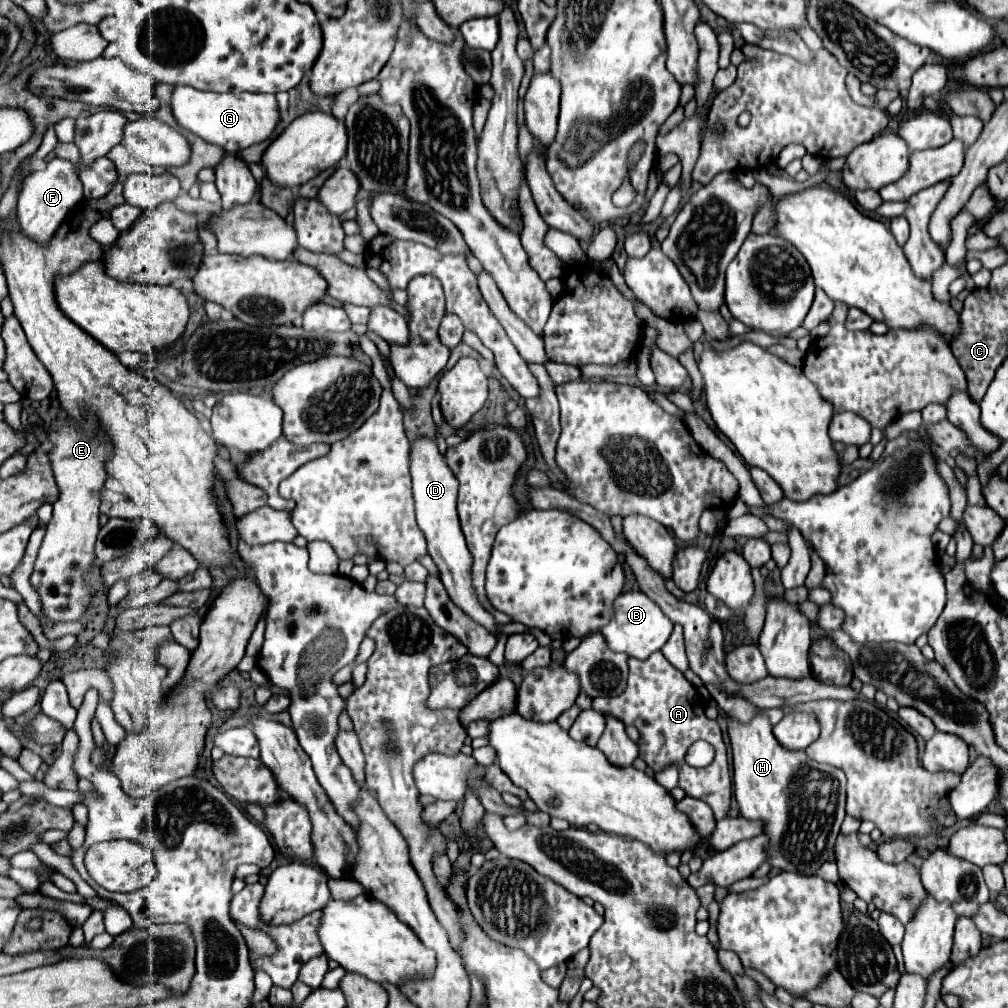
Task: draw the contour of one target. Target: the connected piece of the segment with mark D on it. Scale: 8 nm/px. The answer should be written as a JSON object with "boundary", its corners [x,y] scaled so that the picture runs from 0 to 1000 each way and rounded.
{"boundary":[[[416,433],[408,438],[406,458],[408,458],[414,520],[422,528],[426,552],[430,554],[430,558],[434,560],[434,563],[438,567],[438,577],[439,577],[443,589],[461,609],[465,609],[471,617],[479,619],[481,623],[485,623],[487,627],[493,629],[491,615],[487,615],[485,607],[479,607],[479,603],[475,603],[475,597],[471,595],[471,587],[467,583],[467,575],[465,575],[467,573],[467,569],[465,569],[467,550],[463,546],[463,540],[461,540],[461,534],[459,534],[459,528],[457,528],[457,522],[455,522],[455,514],[453,514],[451,500],[453,500],[455,478],[453,478],[451,470],[443,462],[443,458],[441,458],[439,450],[436,448],[432,437],[422,435],[422,433]]]}

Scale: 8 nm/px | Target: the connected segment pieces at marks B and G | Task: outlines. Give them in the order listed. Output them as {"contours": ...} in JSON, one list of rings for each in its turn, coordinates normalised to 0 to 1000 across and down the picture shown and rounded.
{"contours":[[[[618,587],[614,595],[610,595],[610,611],[606,613],[606,619],[596,625],[604,643],[608,647],[620,647],[628,653],[642,653],[648,647],[656,645],[656,641],[662,637],[664,629],[668,627],[668,617],[658,611],[658,605],[638,587]]],[[[174,85],[170,107],[176,121],[184,129],[199,135],[203,141],[219,145],[223,151],[229,153],[235,153],[251,143],[265,139],[279,119],[273,93],[249,93],[249,91],[217,93],[201,91],[189,85]]]]}

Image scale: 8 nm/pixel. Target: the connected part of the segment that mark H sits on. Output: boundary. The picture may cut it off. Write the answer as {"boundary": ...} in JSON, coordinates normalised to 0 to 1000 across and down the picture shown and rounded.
{"boundary":[[[757,706],[749,708],[741,718],[737,718],[737,716],[733,716],[733,714],[725,712],[725,710],[721,710],[721,728],[723,728],[725,744],[727,744],[727,788],[729,788],[729,794],[731,794],[731,798],[733,798],[733,804],[735,804],[735,808],[737,808],[739,812],[743,812],[743,813],[757,813],[757,815],[759,815],[759,827],[765,831],[761,855],[763,855],[765,859],[777,861],[777,863],[781,863],[781,865],[793,865],[793,867],[803,867],[803,869],[809,867],[809,863],[811,863],[816,855],[820,855],[820,853],[826,849],[828,831],[830,831],[832,819],[834,819],[834,815],[836,815],[836,812],[838,812],[838,776],[840,776],[840,774],[838,774],[838,770],[836,770],[836,764],[830,764],[828,760],[822,760],[822,758],[813,758],[813,756],[805,754],[799,746],[783,746],[781,742],[777,742],[777,740],[769,734],[769,730],[767,730],[767,720],[765,716],[763,716],[763,712],[761,712]]]}

